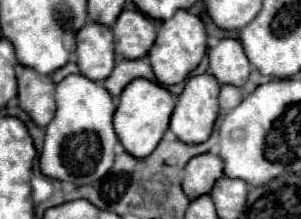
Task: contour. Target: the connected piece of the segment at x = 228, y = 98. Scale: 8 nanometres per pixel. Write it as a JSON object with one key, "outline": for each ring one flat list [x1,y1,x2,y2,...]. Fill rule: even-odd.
{"outline":[[222,86,220,88,220,108,224,112,236,108,242,102,242,90,236,86]]}

